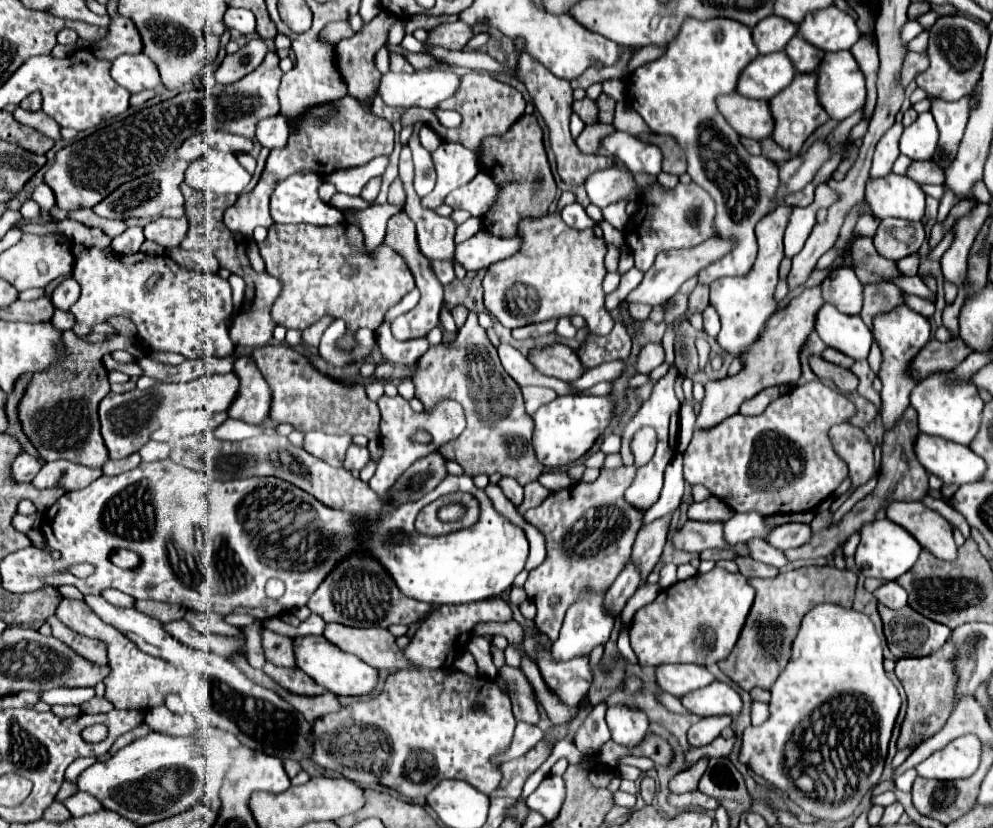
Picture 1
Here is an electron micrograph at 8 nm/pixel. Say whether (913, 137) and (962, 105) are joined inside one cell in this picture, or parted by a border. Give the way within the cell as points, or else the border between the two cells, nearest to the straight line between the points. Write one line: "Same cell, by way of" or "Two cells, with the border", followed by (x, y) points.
Two cells, with the border (930, 111), (930, 114), (932, 114), (932, 116), (934, 117), (934, 120), (936, 121), (939, 130), (938, 147), (933, 159)

